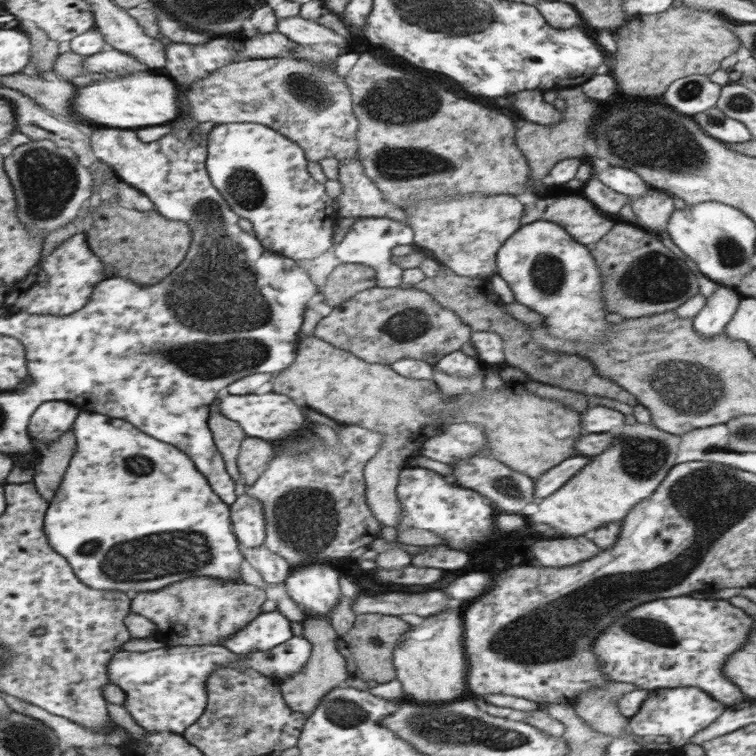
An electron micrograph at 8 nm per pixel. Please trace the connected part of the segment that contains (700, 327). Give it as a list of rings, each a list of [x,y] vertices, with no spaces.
[[[717,285],[713,293],[706,298],[703,308],[692,318],[694,330],[703,340],[713,338],[713,336],[719,336],[719,334],[724,332],[725,324],[729,322],[729,318],[731,318],[732,314],[735,312],[737,303],[739,303],[741,299],[741,296],[735,296],[733,290],[735,289],[731,287]]]

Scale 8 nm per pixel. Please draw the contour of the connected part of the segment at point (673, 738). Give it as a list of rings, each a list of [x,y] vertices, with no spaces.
[[[697,687],[663,688],[649,691],[641,709],[628,717],[628,730],[643,738],[665,737],[671,747],[681,748],[690,743],[695,735],[718,720],[726,708],[719,701]]]

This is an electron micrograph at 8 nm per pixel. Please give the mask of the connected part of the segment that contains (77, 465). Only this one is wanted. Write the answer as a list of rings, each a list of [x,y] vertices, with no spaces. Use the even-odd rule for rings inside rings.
[[[88,410],[79,412],[74,424],[79,450],[76,448],[70,462],[71,466],[64,476],[61,494],[105,496],[61,496],[57,492],[46,512],[45,529],[51,547],[69,561],[79,580],[91,588],[103,591],[155,591],[193,576],[209,576],[227,582],[239,582],[243,556],[239,554],[241,545],[231,528],[232,510],[229,510],[229,504],[214,491],[210,481],[197,470],[198,466],[186,452],[173,444],[155,440],[155,436],[149,436],[141,430],[137,432],[135,426],[127,426],[127,422],[121,418],[111,419]]]

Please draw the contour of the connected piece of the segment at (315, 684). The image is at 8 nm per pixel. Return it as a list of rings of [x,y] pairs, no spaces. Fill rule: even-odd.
[[[304,612],[304,614],[305,618],[301,623],[303,627],[301,637],[310,641],[311,645],[313,645],[311,656],[309,656],[307,666],[302,669],[302,672],[293,674],[289,678],[283,678],[281,683],[282,696],[286,704],[289,704],[290,708],[295,712],[308,716],[315,709],[315,705],[319,703],[319,699],[325,696],[329,689],[342,686],[349,675],[346,672],[344,659],[337,652],[336,644],[338,640],[330,626],[330,619],[327,617],[313,617],[308,612]]]

